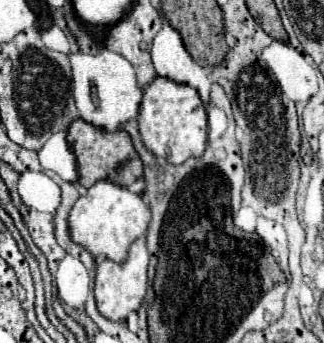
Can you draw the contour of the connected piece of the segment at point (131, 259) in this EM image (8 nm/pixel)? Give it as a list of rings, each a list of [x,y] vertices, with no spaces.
[[[146,239],[134,241],[134,245],[128,251],[126,263],[118,265],[114,261],[100,259],[96,267],[96,281],[94,281],[94,297],[96,297],[96,307],[102,317],[110,321],[126,321],[126,317],[132,311],[138,311],[140,303],[146,297],[148,289],[148,251],[146,251]]]

